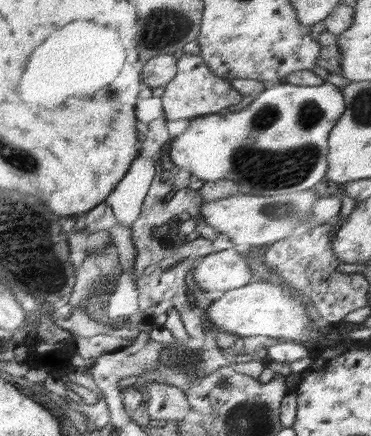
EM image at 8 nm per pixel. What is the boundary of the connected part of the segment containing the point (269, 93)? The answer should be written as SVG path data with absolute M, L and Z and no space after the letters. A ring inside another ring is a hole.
M288 81L275 82L266 85L240 112L226 111L190 120L190 127L172 138L166 155L174 166L188 170L192 179L233 180L240 186L242 194L272 196L297 193L320 186L320 180L327 173L328 136L344 112L342 91L332 83L325 81L320 86L308 86Z

